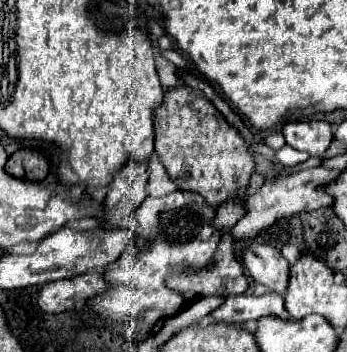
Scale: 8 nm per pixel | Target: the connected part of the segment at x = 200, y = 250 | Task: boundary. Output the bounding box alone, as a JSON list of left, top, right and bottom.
[89,191,219,335]

